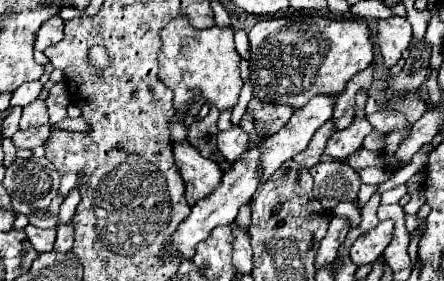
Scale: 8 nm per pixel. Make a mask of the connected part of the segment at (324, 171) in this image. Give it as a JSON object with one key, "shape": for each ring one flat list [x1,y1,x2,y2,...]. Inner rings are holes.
{"shape":[[326,162,310,168,314,178,314,196,326,210,332,210,338,202,354,202,362,184,360,174,344,162]]}

